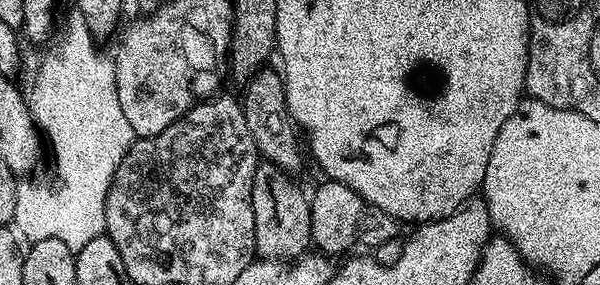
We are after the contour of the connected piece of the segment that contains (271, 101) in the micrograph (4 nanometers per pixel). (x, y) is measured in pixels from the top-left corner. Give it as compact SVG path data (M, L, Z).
M265 68L259 70L249 82L243 83L242 105L246 116L246 128L250 128L250 136L254 136L256 153L263 161L273 162L286 173L295 175L296 169L303 164L300 155L302 142L296 139L297 127L288 117L288 105L284 99L284 79L279 69Z

